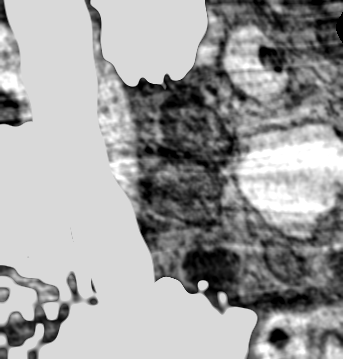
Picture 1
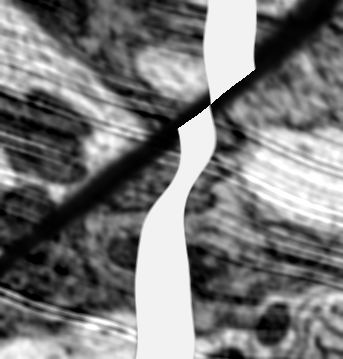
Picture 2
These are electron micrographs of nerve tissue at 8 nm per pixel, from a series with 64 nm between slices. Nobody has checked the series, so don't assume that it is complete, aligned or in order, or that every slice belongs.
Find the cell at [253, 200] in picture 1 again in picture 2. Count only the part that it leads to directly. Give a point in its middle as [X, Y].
[321, 187]

